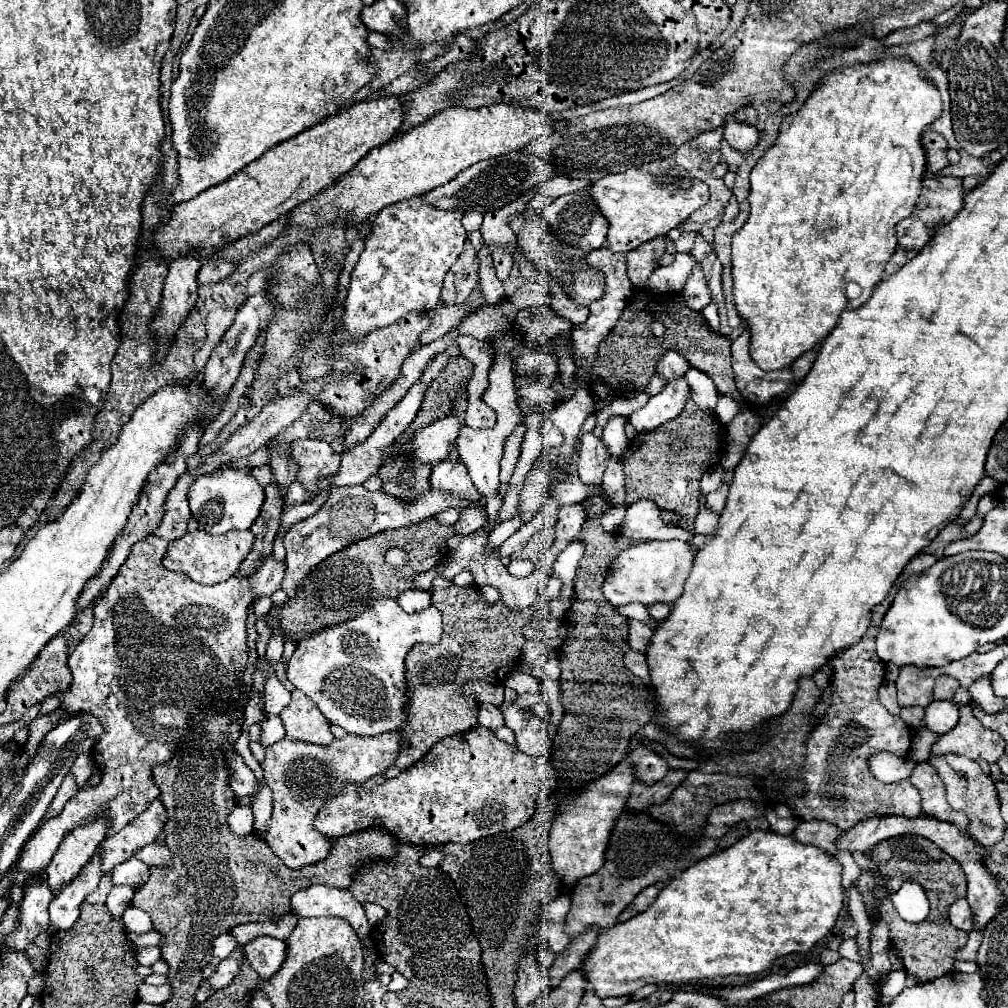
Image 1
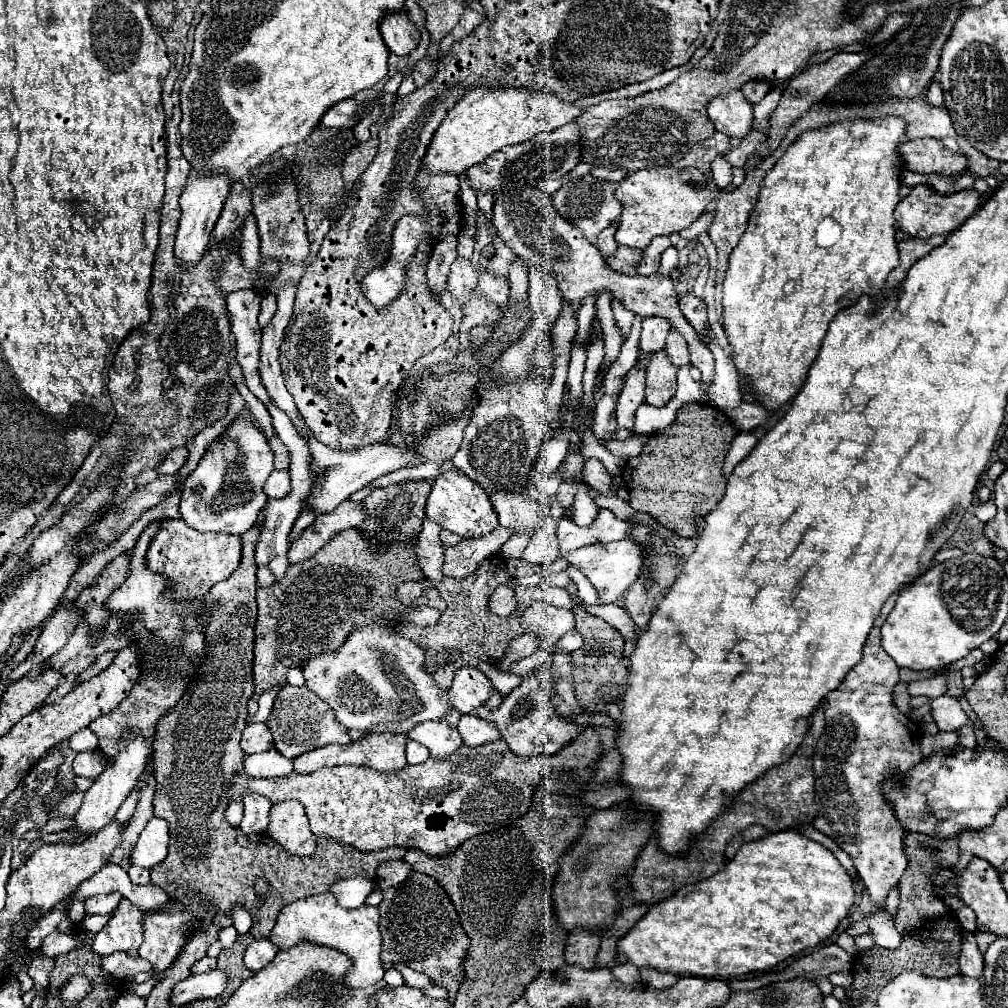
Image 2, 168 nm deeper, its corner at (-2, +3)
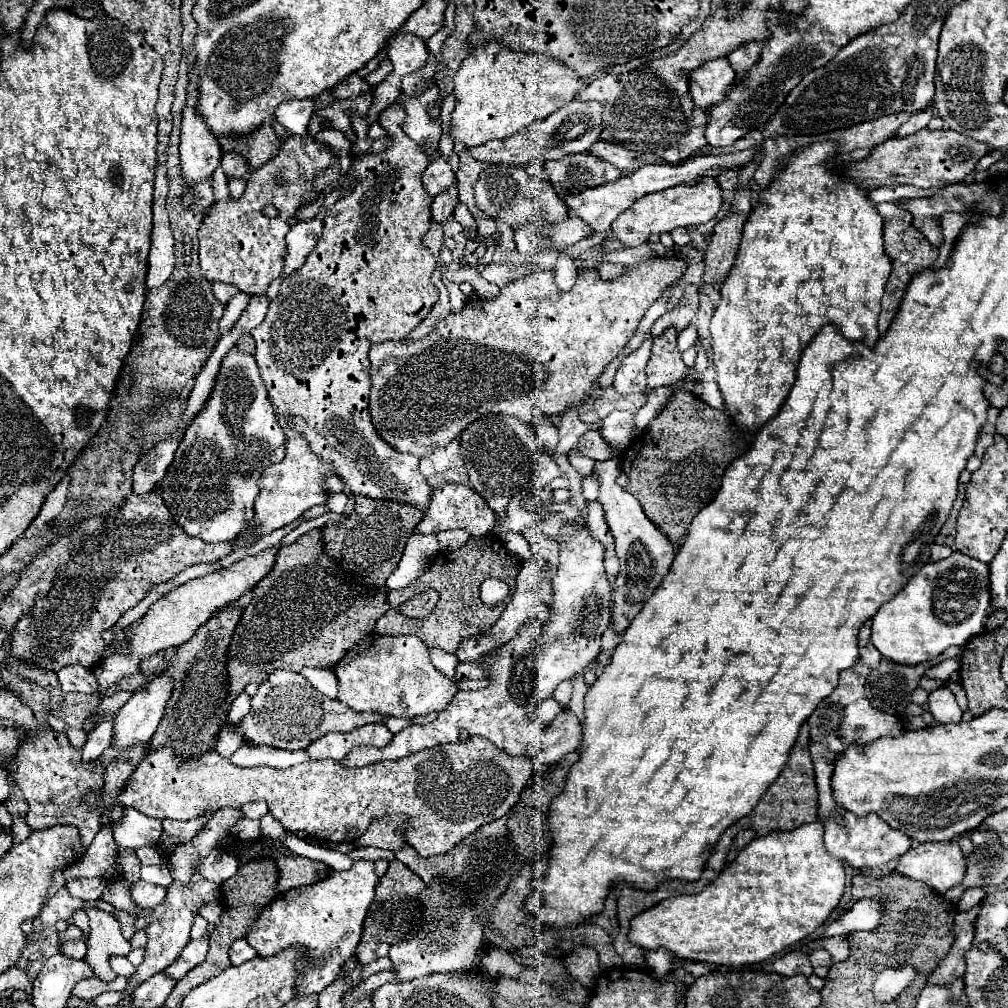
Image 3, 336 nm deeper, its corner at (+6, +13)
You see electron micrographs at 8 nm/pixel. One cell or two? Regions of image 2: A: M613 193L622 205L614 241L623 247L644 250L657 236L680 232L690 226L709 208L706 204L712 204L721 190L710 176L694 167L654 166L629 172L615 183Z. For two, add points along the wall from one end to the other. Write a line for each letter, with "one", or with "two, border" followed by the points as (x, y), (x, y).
A: one

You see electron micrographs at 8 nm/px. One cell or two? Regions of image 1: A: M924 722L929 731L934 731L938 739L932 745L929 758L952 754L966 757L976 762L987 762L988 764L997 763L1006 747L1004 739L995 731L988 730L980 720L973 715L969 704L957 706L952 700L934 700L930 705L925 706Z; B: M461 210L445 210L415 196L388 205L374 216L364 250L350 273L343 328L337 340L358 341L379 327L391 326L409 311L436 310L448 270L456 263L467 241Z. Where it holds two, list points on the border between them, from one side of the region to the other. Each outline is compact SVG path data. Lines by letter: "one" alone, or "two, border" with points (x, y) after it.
A: two, border (959, 706), (959, 716), (956, 724), (938, 736)
B: one

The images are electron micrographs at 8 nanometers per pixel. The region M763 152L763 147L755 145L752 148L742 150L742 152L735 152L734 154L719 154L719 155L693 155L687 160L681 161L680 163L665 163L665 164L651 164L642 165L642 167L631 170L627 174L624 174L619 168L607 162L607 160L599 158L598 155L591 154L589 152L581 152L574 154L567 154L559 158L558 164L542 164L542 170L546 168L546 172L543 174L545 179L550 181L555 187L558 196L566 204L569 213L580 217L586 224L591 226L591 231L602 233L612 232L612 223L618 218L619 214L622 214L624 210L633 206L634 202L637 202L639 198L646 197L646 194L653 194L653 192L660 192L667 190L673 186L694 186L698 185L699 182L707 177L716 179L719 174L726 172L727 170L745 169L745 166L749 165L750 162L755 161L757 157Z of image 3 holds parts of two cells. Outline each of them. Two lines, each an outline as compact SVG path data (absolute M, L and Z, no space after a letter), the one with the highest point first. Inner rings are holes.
M755 145L734 154L724 153L710 156L701 153L693 155L680 163L642 165L638 169L623 174L614 182L607 182L581 191L557 191L557 194L566 204L569 213L580 217L586 224L590 225L593 233L610 233L612 232L611 225L618 218L618 215L633 206L639 198L646 197L646 194L667 190L673 186L698 185L701 180L707 177L716 179L719 174L727 170L745 169L745 166L755 161L761 155L761 152L763 152L763 147Z
M589 152L567 154L558 164L546 164L543 174L556 191L581 191L614 182L624 173L619 168Z

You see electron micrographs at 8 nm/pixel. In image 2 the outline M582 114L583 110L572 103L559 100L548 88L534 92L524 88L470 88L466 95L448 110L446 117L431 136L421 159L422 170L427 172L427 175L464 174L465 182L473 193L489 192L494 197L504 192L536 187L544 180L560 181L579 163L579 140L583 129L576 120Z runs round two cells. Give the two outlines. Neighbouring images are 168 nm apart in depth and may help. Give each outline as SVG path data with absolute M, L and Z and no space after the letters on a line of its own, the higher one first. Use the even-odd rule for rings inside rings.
M470 88L431 136L421 159L422 170L427 175L461 176L506 146L521 144L540 133L555 132L558 128L576 121L583 110L572 103L559 100L546 88L529 92L524 88Z
M574 121L558 128L555 132L536 134L526 142L506 146L466 170L464 173L465 182L469 184L473 193L489 192L495 197L504 194L504 192L536 187L544 180L560 181L579 163L581 135L583 135L583 129Z

